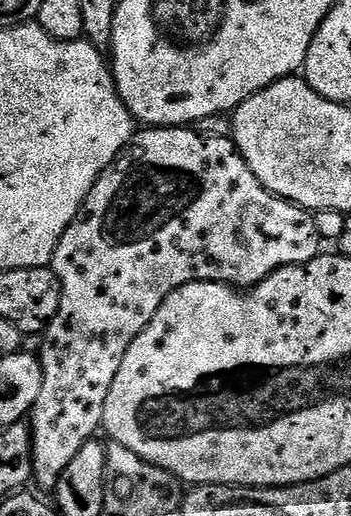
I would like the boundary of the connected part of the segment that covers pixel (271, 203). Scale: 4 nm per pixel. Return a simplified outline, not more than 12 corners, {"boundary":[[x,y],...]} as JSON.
{"boundary":[[145,127],[55,247],[27,424],[56,490],[192,281],[319,256],[228,136]]}

